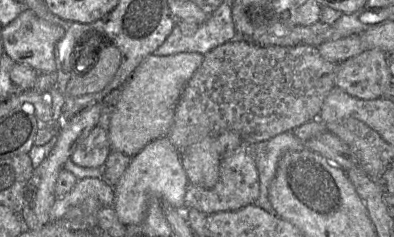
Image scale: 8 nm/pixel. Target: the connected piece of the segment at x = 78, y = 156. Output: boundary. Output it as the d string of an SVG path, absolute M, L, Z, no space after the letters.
M95 126L88 136L78 144L71 160L80 167L102 168L110 151L108 131L100 126Z

